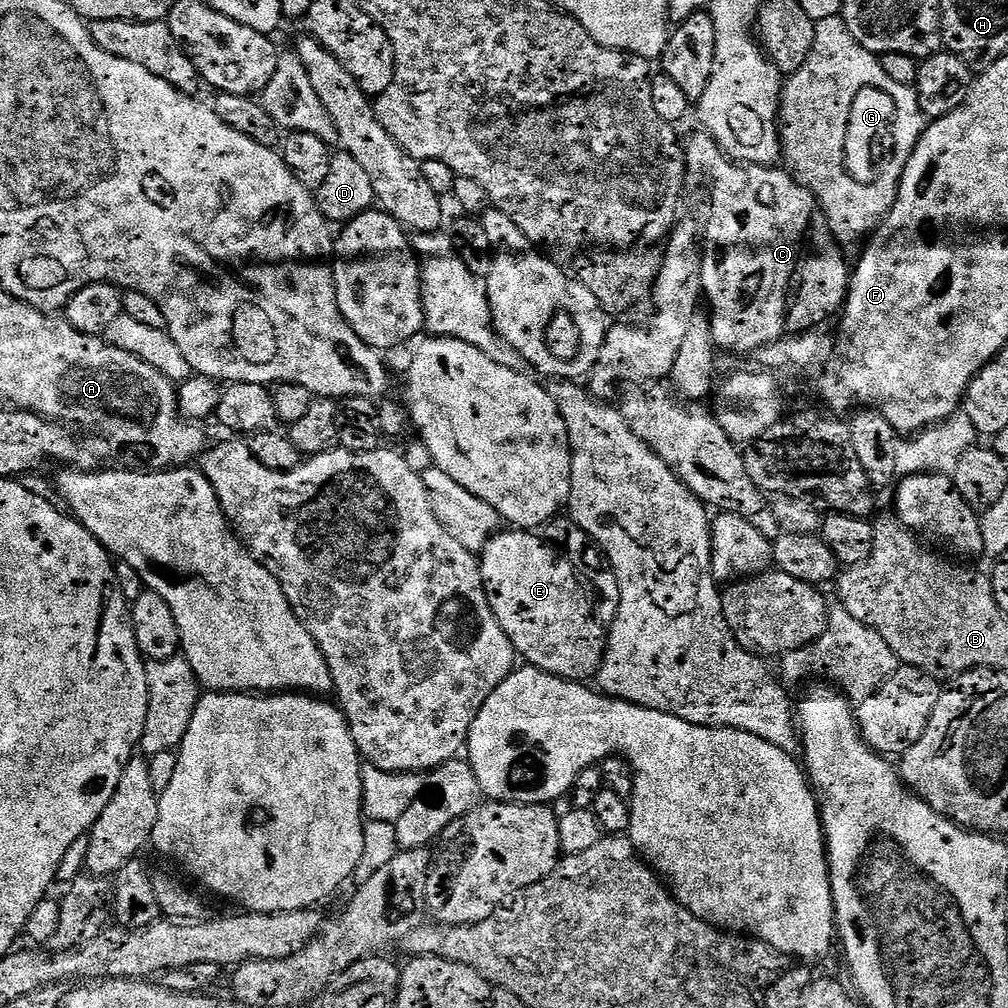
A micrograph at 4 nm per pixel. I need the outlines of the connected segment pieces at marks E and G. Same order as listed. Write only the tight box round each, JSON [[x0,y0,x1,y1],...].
[[478,531,606,681],[778,16,926,245]]

